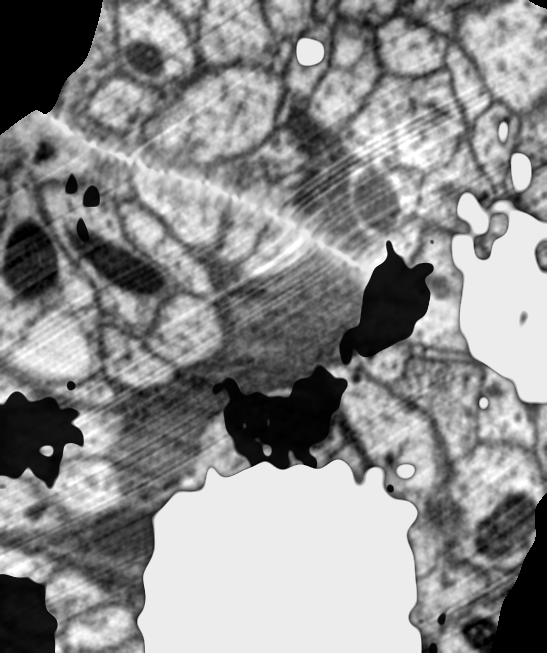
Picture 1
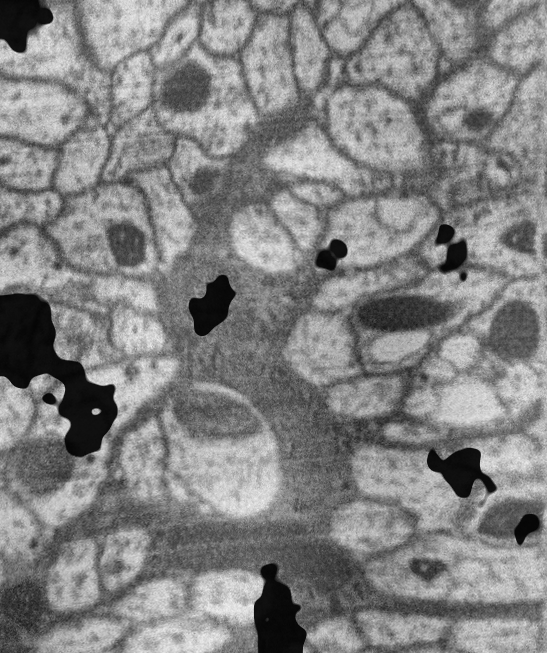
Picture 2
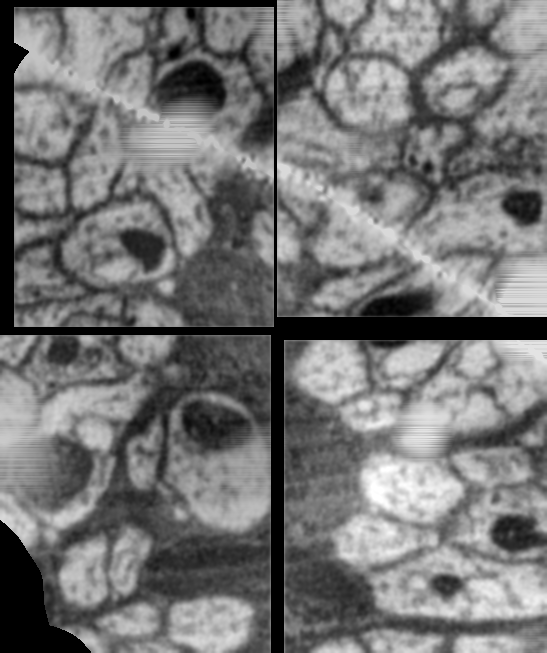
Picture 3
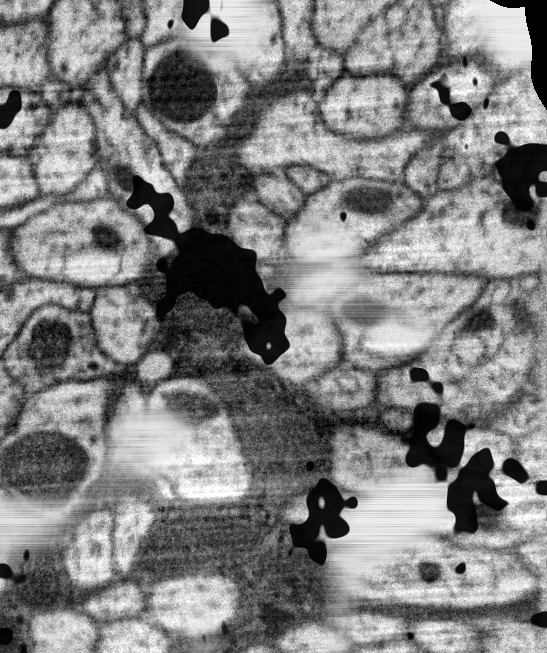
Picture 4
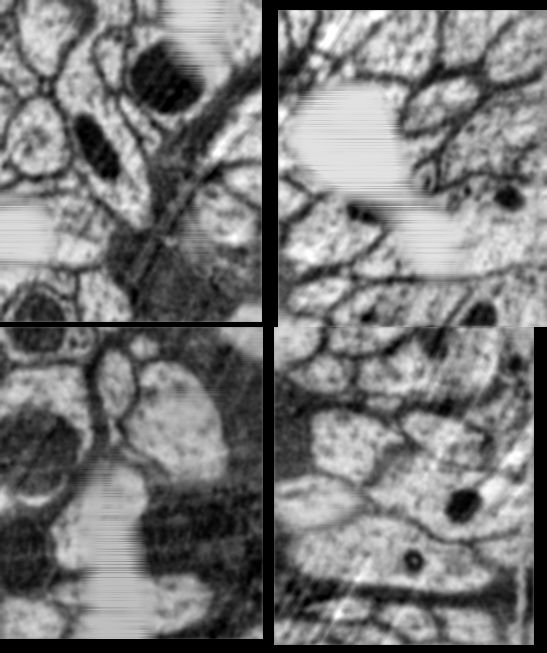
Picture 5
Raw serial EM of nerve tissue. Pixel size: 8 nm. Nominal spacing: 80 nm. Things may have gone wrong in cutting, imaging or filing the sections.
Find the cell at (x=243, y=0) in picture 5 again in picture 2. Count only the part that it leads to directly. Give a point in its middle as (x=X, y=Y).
(x=267, y=66)

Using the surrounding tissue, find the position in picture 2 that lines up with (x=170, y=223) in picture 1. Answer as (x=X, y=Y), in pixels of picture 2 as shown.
(x=388, y=254)

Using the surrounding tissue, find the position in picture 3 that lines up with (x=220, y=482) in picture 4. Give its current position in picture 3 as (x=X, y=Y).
(x=232, y=501)

